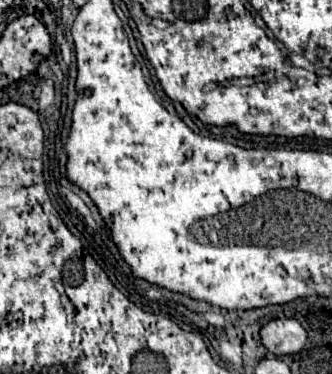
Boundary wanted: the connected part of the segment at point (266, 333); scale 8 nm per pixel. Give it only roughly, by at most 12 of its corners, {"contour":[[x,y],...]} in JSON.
{"contour":[[295,318],[271,320],[261,342],[275,356],[297,354],[307,330]]}

